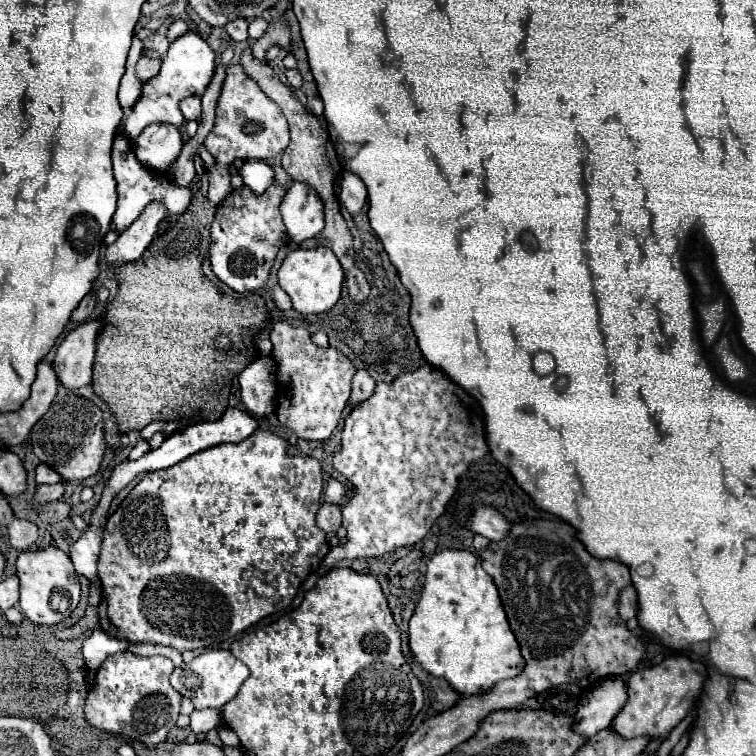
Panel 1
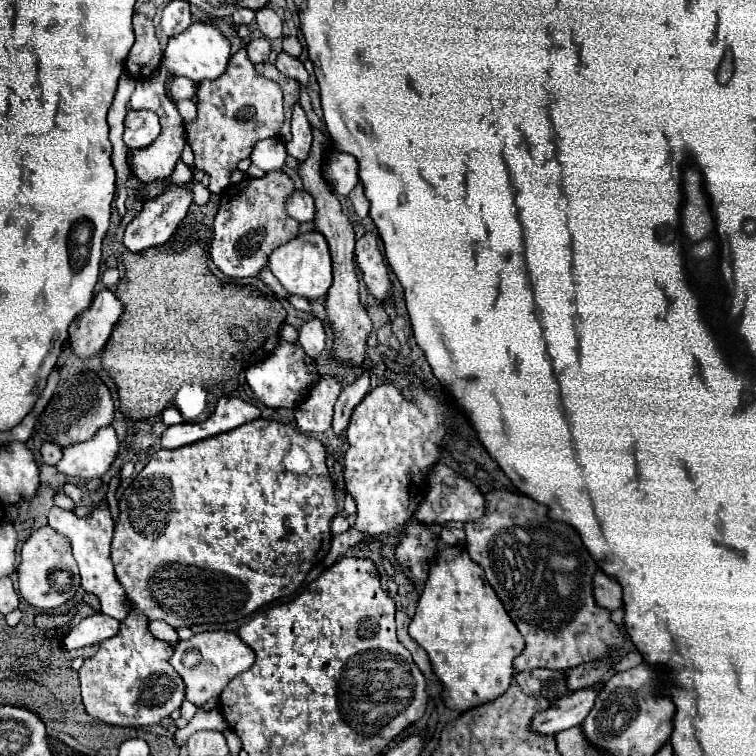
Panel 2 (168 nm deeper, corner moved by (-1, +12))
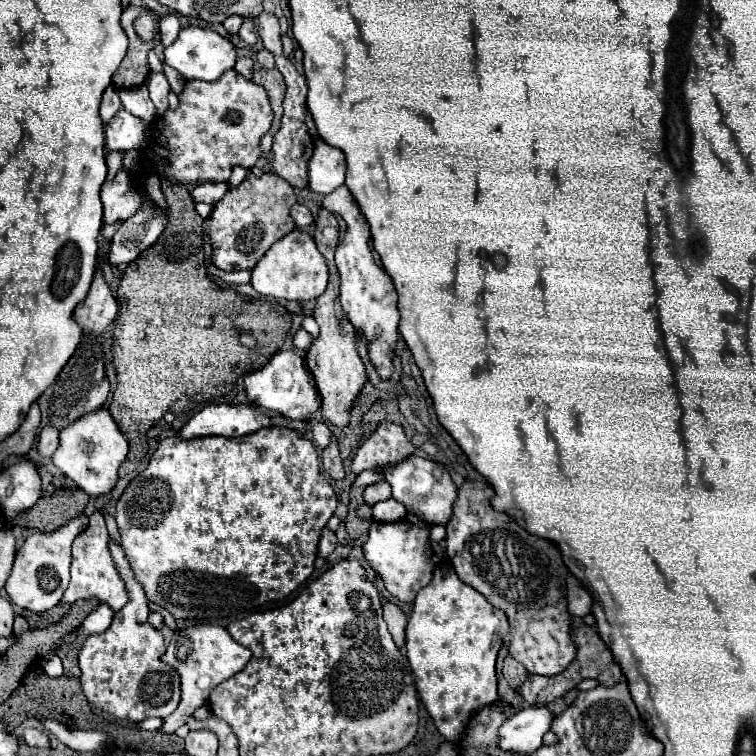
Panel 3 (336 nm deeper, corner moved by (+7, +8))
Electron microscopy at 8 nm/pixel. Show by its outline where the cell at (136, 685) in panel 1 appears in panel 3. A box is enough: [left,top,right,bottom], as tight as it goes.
[78,538,180,724]

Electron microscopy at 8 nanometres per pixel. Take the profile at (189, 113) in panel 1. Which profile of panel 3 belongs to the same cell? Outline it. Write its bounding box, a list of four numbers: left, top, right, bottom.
[146,72,170,120]

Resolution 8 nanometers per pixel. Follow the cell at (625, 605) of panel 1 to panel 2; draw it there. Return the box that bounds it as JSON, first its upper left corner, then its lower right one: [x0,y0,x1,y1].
[594,570,622,610]

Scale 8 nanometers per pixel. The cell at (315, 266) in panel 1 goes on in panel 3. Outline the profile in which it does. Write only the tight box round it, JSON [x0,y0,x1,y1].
[252,230,328,302]

